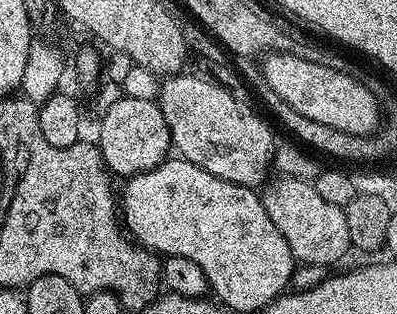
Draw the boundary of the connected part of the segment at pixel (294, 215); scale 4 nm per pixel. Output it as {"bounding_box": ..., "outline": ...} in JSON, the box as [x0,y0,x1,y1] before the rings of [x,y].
{"bounding_box":[260,177,351,269],"outline":[[[277,177],[274,180],[274,183],[266,182],[260,192],[263,209],[267,209],[267,217],[271,217],[275,229],[283,233],[298,264],[325,269],[328,263],[339,262],[351,251],[347,217],[342,208],[323,201],[308,179]]]}

